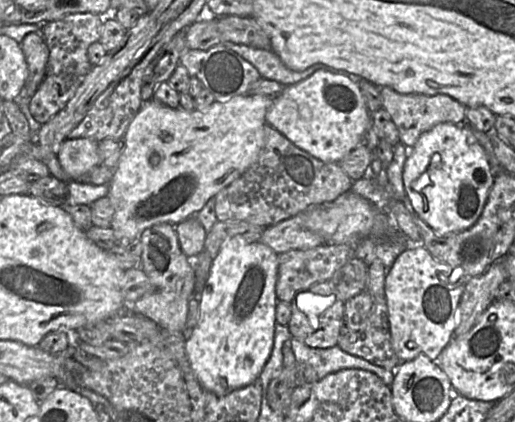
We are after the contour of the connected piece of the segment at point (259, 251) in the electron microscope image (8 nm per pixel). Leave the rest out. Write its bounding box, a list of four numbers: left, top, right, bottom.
[185,238,278,396]

